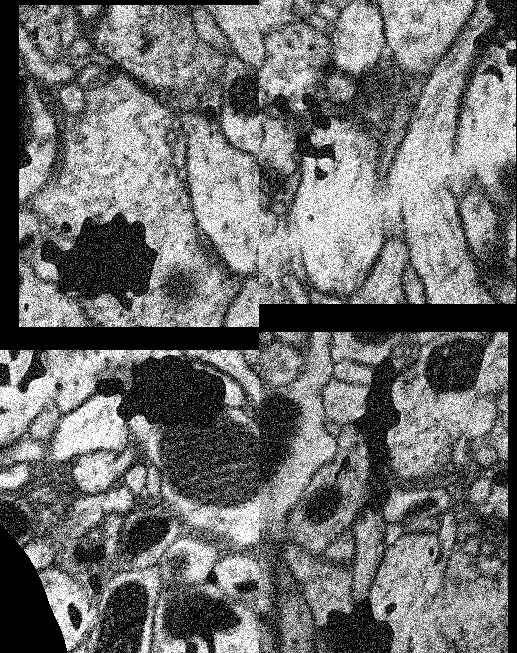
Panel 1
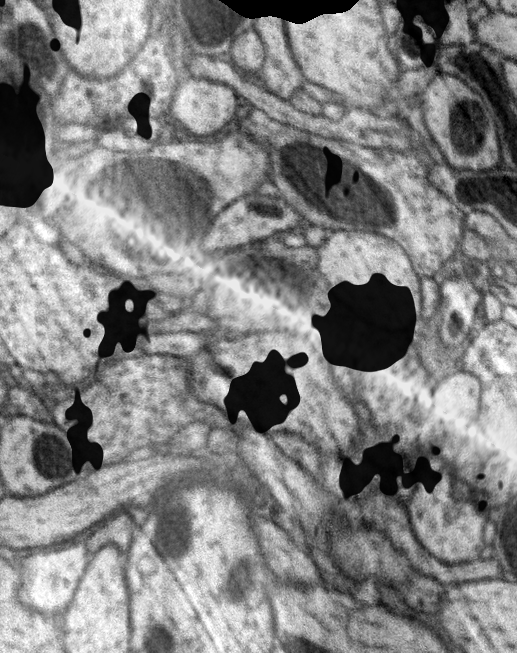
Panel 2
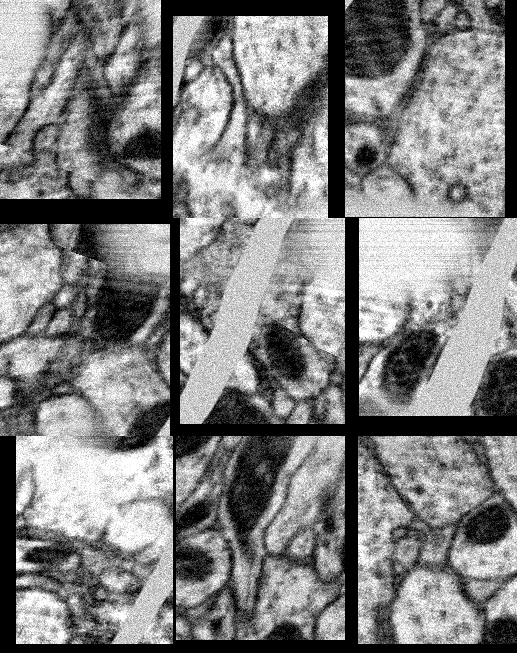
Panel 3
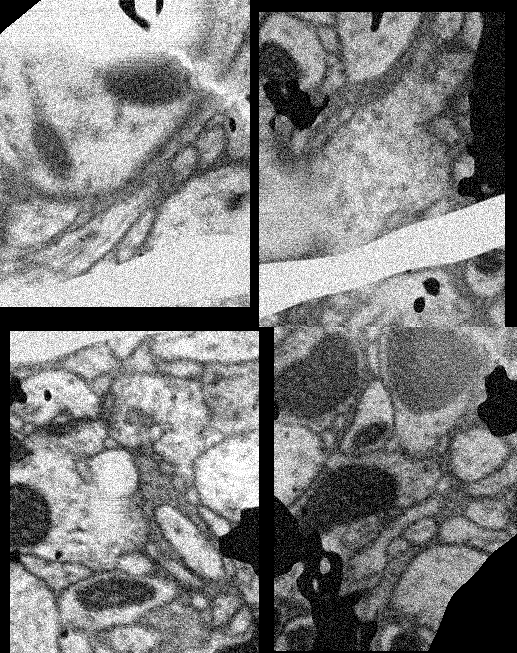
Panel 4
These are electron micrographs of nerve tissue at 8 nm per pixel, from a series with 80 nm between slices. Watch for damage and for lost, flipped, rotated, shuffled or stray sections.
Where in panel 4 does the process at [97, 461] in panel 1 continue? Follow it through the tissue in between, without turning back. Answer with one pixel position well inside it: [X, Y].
[476, 452]

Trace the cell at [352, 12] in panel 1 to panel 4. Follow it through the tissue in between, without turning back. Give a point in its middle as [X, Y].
[38, 400]

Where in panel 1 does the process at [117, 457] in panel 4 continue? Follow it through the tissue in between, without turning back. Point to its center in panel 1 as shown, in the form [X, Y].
[480, 416]

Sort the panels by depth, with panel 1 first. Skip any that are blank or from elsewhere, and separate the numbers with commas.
1, 3, 2, 4

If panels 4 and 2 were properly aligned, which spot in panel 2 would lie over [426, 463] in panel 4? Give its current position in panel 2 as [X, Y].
[245, 139]

